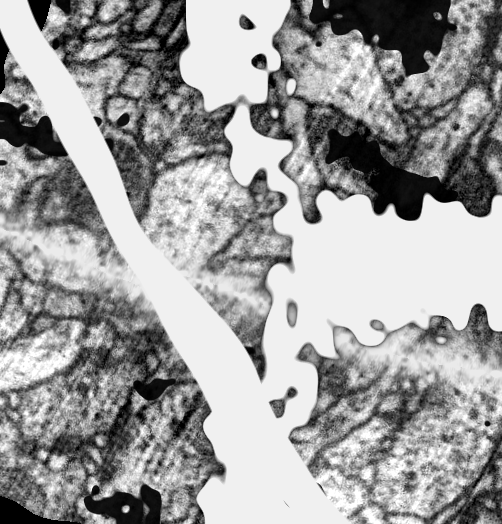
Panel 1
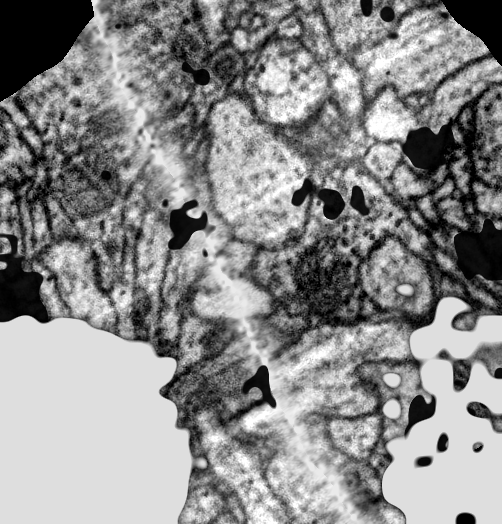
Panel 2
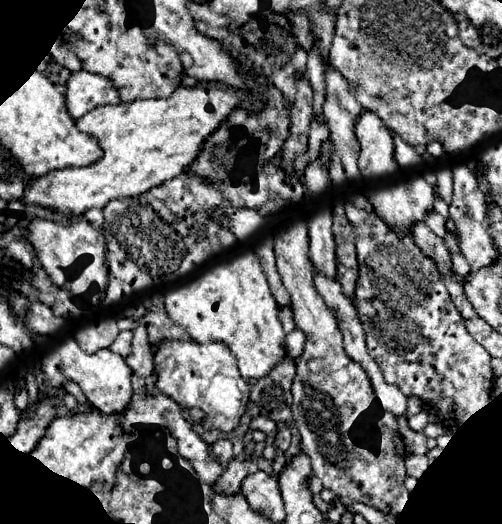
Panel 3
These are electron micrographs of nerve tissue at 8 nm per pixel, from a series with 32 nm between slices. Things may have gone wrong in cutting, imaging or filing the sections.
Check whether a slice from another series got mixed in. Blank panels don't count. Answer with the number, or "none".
none

